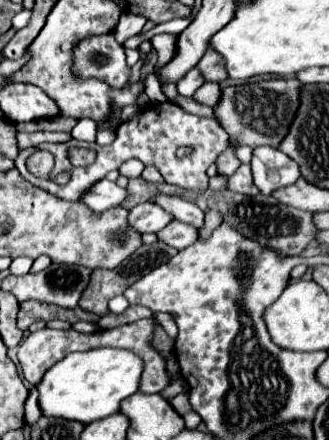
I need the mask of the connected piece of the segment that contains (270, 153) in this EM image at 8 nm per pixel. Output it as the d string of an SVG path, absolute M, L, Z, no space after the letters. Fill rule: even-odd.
M259 146L253 150L251 170L255 186L261 190L261 194L271 194L277 188L289 186L301 176L295 160L271 146Z

